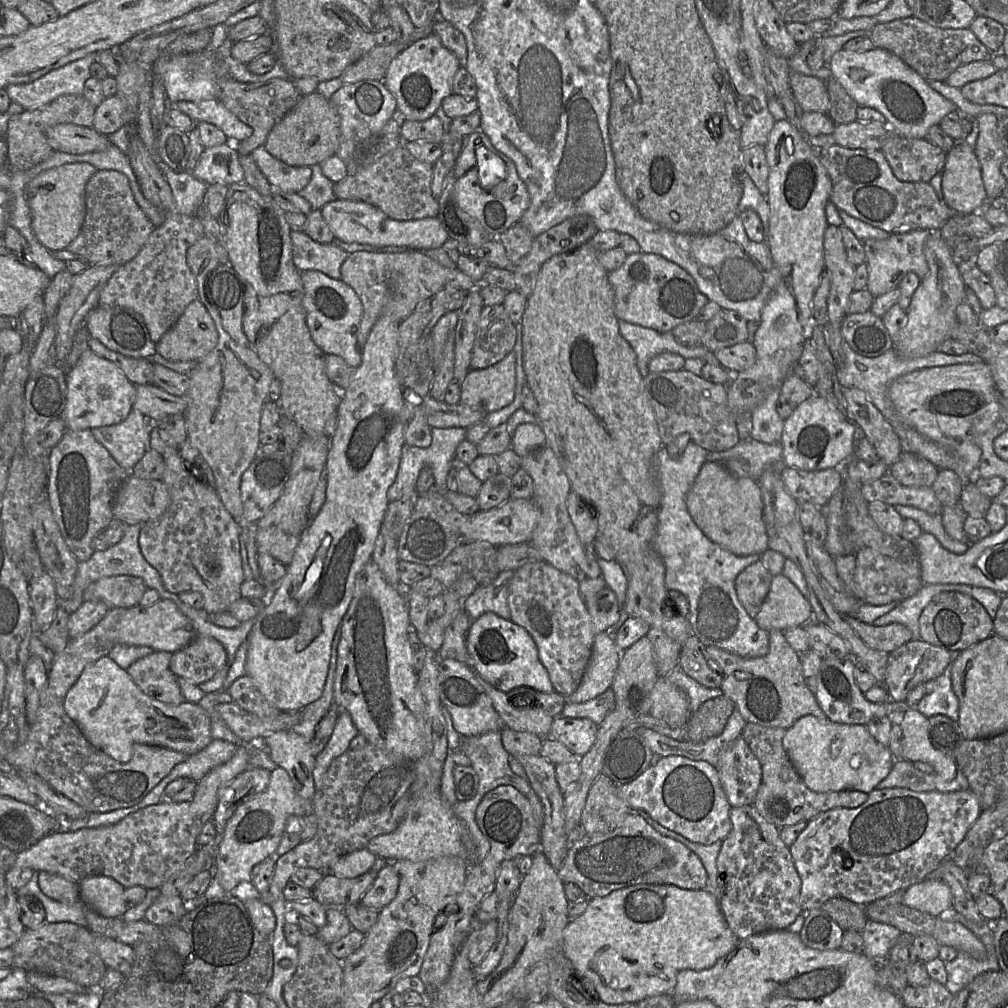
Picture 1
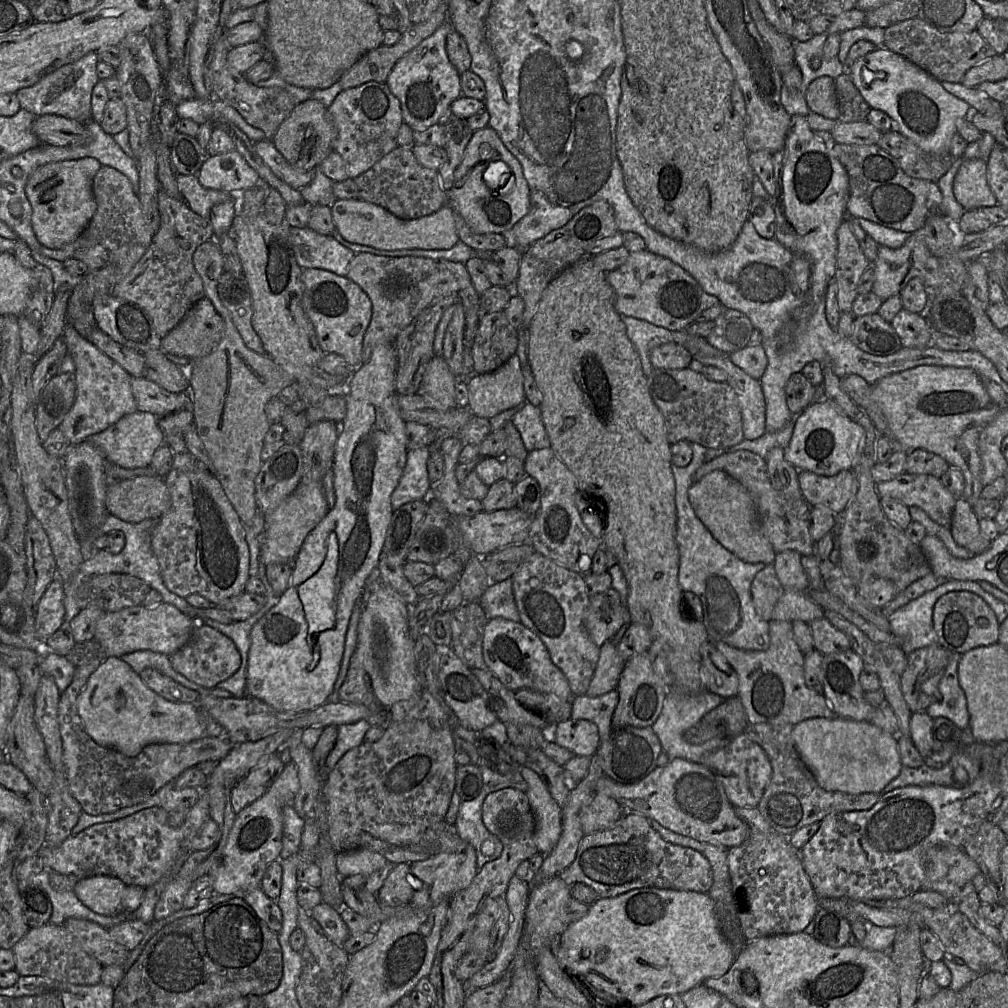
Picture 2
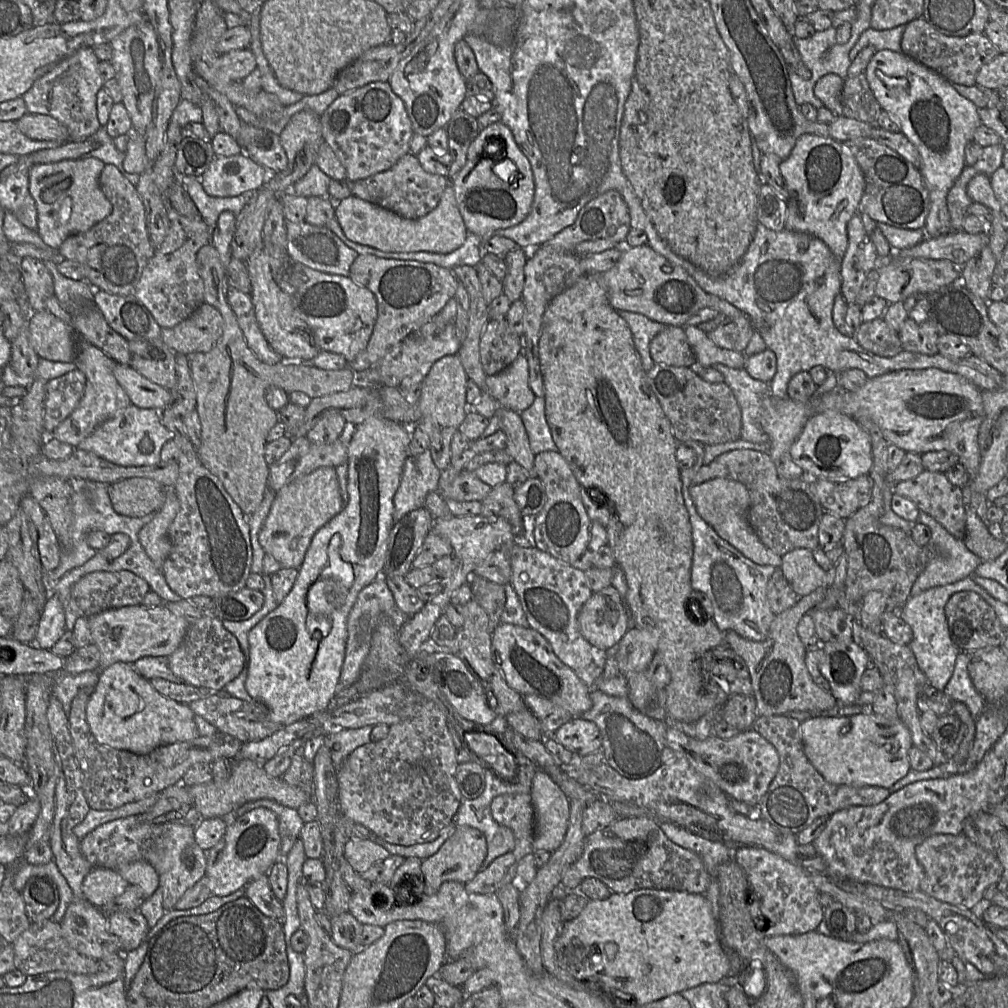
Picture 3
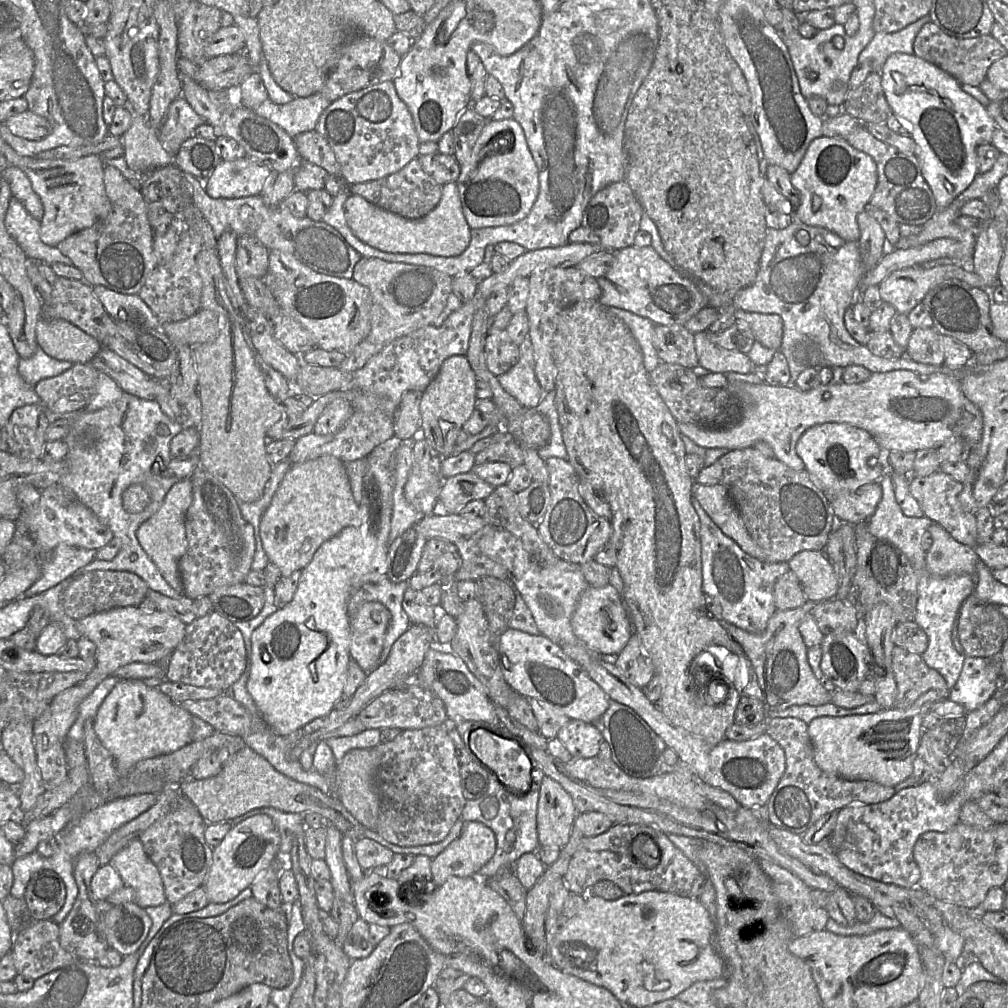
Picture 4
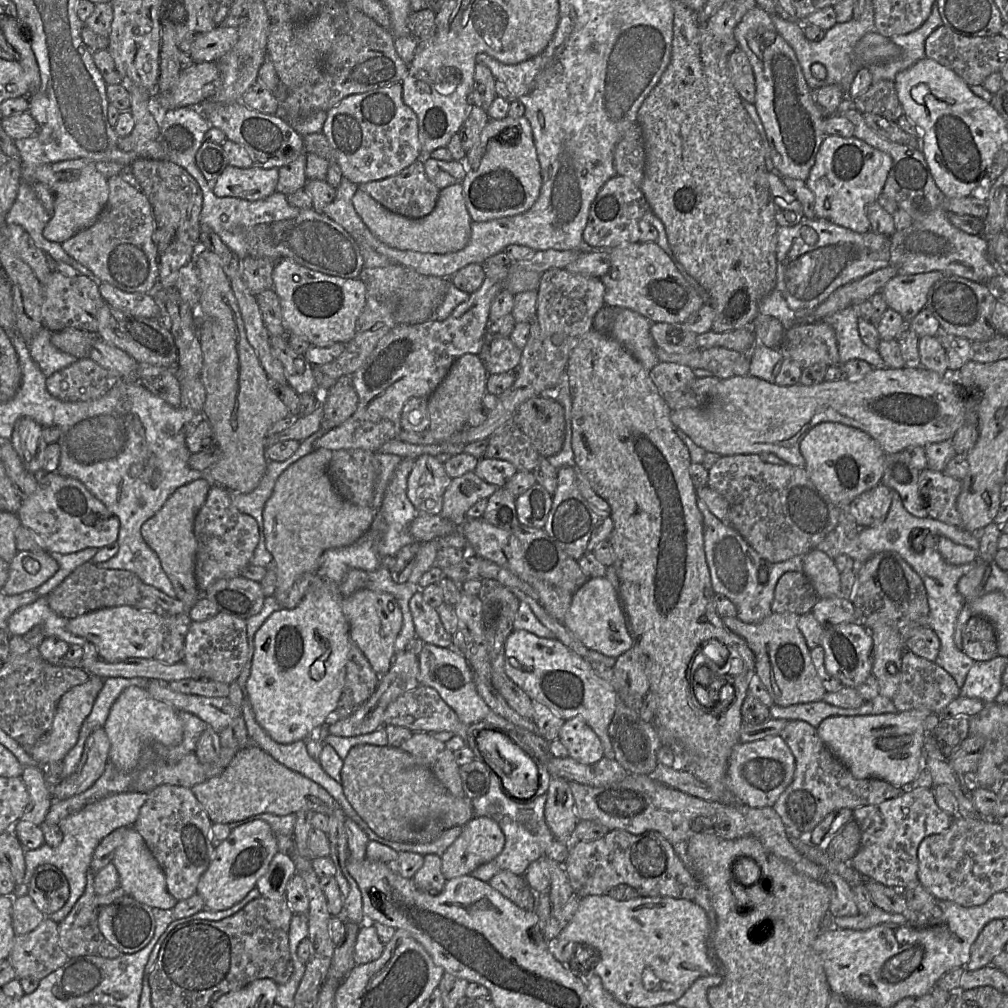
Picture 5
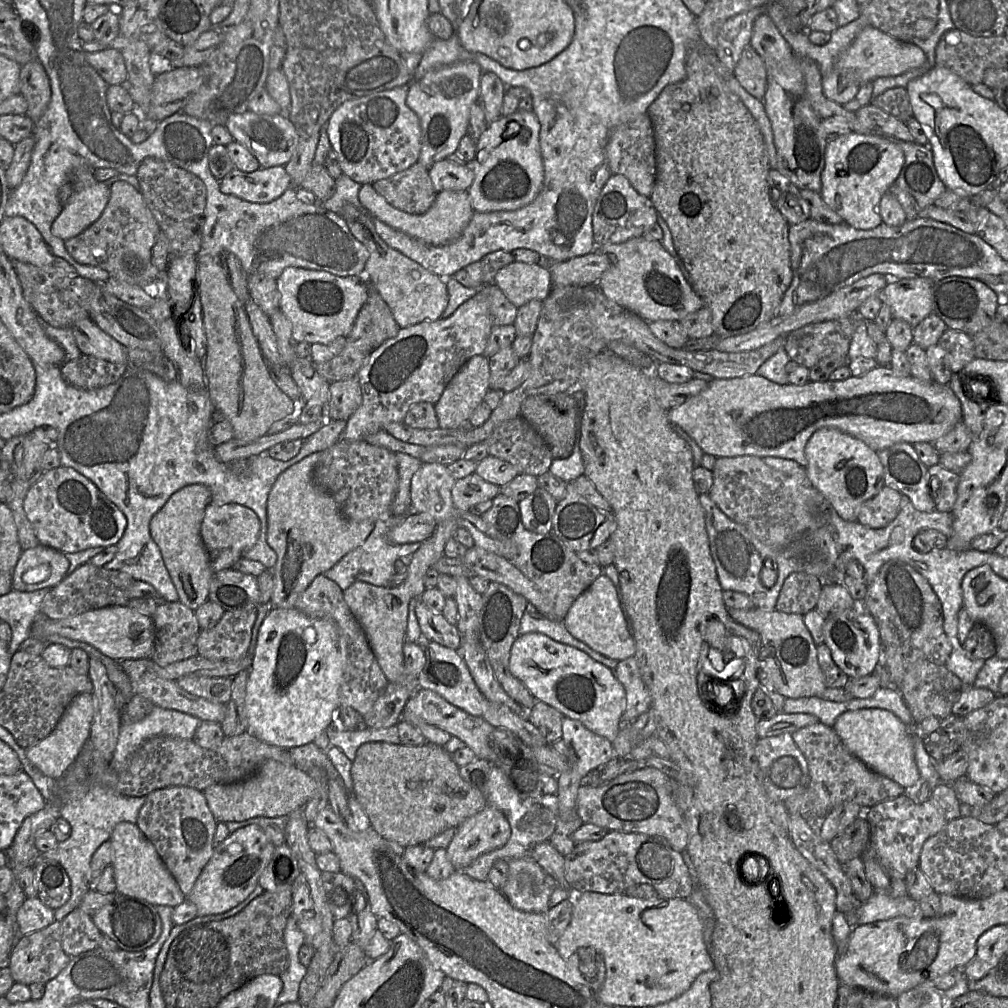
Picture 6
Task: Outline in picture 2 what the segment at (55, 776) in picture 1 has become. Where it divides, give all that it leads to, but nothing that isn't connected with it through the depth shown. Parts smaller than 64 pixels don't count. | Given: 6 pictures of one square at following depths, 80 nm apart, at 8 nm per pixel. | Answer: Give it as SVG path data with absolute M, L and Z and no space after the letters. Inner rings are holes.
M97 642L101 654L75 667L71 684L60 694L58 721L63 747L63 763L70 792L80 803L82 811L90 815L112 813L149 799L161 787L185 770L207 761L219 762L235 747L228 736L210 737L186 744L150 744L135 757L128 757L119 751L98 745L87 733L77 710L77 697L84 689L90 675L106 658Z

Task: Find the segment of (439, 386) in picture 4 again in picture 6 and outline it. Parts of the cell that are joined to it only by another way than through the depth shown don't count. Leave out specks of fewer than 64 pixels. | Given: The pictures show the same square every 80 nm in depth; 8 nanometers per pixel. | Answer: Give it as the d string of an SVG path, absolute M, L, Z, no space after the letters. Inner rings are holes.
M471 357L451 379L440 399L434 404L441 429L456 429L468 420L484 400L490 388L489 359Z

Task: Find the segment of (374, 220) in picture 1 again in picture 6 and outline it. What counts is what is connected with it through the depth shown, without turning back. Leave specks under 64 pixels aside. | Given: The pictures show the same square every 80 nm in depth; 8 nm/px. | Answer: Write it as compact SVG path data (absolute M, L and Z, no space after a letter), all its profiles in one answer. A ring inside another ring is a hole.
M370 183L361 186L358 197L362 207L373 218L433 246L442 246L456 240L474 213L466 191L444 190L439 192L432 206L423 214L411 214L393 207L375 191Z

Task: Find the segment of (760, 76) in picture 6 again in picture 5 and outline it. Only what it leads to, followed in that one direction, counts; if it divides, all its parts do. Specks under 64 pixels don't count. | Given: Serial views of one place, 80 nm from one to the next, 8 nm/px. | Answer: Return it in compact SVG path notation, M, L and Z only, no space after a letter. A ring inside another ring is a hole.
M739 48L729 55L728 69L740 97L744 101L754 104L756 85L753 69L748 57Z

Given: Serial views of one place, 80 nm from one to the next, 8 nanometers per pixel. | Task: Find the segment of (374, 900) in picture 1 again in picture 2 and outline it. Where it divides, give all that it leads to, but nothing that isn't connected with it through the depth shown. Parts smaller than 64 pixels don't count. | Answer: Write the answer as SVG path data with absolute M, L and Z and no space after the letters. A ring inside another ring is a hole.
M409 863L395 864L383 886L376 893L377 899L386 906L407 906L413 894L413 888L406 880L410 874Z

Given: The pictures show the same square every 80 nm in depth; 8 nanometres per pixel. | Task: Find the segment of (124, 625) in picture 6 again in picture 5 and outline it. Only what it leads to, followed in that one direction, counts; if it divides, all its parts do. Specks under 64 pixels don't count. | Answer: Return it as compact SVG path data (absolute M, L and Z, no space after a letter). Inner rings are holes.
M135 606L101 608L67 622L67 630L95 645L100 659L115 663L131 658L153 659L159 652L163 634L164 613L147 612Z

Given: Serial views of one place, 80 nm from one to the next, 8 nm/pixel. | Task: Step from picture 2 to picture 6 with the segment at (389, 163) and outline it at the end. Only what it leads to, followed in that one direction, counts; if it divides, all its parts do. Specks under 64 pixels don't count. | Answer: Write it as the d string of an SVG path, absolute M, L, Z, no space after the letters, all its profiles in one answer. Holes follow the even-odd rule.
M416 162L409 168L372 183L375 191L393 207L411 214L423 214L434 203L436 192L428 168Z

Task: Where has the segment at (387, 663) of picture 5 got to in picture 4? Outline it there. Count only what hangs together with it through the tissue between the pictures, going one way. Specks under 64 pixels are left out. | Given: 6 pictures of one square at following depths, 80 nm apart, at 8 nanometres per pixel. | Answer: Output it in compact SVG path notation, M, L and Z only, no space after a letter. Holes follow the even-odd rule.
M376 601L363 603L350 618L350 658L366 672L371 672L380 665L390 619L389 610Z

